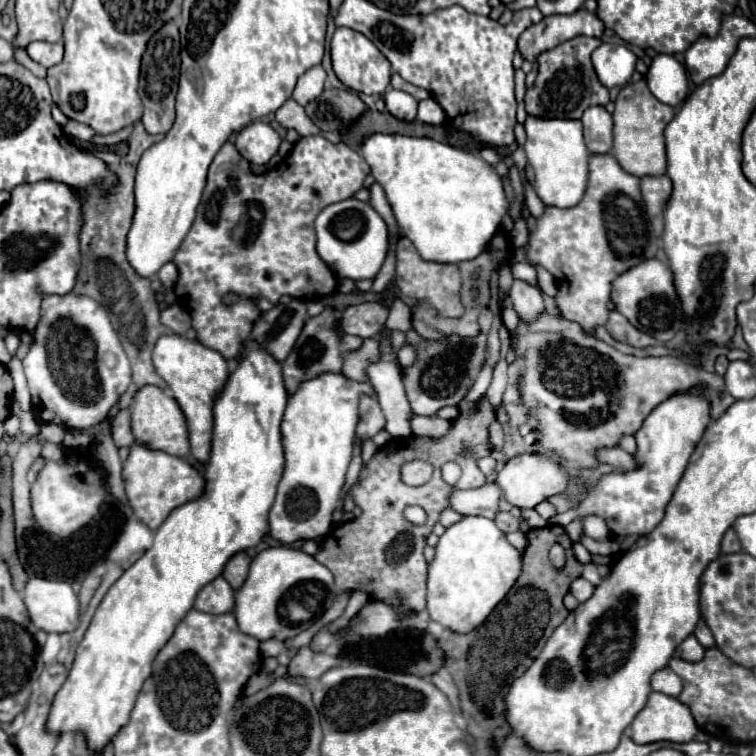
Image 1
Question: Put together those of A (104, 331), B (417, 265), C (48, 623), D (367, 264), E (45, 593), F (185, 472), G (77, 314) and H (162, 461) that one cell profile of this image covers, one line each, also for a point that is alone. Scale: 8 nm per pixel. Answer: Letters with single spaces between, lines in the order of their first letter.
A G
B
C E
D
F H

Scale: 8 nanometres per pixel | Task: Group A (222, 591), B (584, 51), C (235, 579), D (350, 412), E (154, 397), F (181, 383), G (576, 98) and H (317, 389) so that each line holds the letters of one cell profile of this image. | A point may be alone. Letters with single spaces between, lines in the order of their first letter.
A
B G
C
D H
E
F

